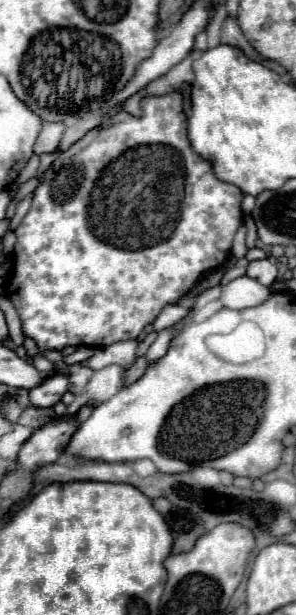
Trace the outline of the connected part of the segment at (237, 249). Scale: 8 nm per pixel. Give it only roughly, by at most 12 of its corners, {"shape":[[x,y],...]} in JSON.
{"shape":[[242,225],[234,237],[232,255],[242,259],[246,255],[246,227]]}

